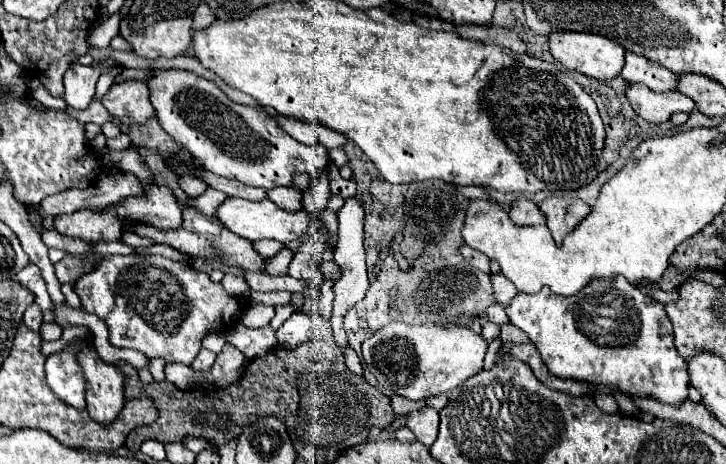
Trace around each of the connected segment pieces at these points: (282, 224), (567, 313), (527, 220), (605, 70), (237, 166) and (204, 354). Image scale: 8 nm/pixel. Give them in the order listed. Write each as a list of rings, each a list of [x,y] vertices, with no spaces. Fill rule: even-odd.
[[[226,198],[224,204],[218,208],[218,220],[232,230],[234,234],[254,242],[260,238],[270,238],[276,242],[292,242],[292,240],[300,240],[306,234],[312,234],[312,218],[308,214],[308,210],[298,210],[298,212],[288,212],[278,208],[272,200],[260,200],[260,202],[252,202],[252,200],[244,200],[244,198]]]
[[[616,276],[612,284],[594,280],[576,296],[556,296],[550,288],[542,288],[536,294],[518,292],[506,308],[506,314],[514,326],[528,334],[554,376],[616,386],[628,396],[648,396],[672,406],[680,406],[688,398],[688,364],[684,376],[678,380],[676,372],[670,372],[668,362],[652,364],[638,356],[678,352],[674,348],[672,324],[666,316],[664,304],[642,294],[642,290],[628,284],[624,276]]]
[[[518,196],[518,198],[510,204],[508,216],[510,216],[510,220],[512,220],[516,226],[546,224],[544,214],[542,214],[542,212],[538,210],[538,206],[536,206],[532,200],[528,200],[526,196]]]
[[[556,32],[548,36],[550,40],[550,52],[552,56],[568,70],[576,70],[580,74],[586,74],[590,78],[596,80],[612,80],[620,74],[622,66],[624,66],[624,54],[626,50],[620,48],[620,44],[604,38],[604,36],[596,36],[596,34],[588,34],[588,32]]]
[[[154,70],[154,76],[146,82],[162,128],[206,170],[218,176],[270,190],[276,186],[292,186],[296,172],[316,174],[318,168],[330,164],[324,146],[300,144],[268,112],[230,100],[214,82],[194,72]]]
[[[202,348],[198,352],[198,358],[192,362],[192,368],[194,370],[208,370],[214,364],[214,360],[216,360],[216,354],[210,352],[210,350],[206,350],[206,348]]]

